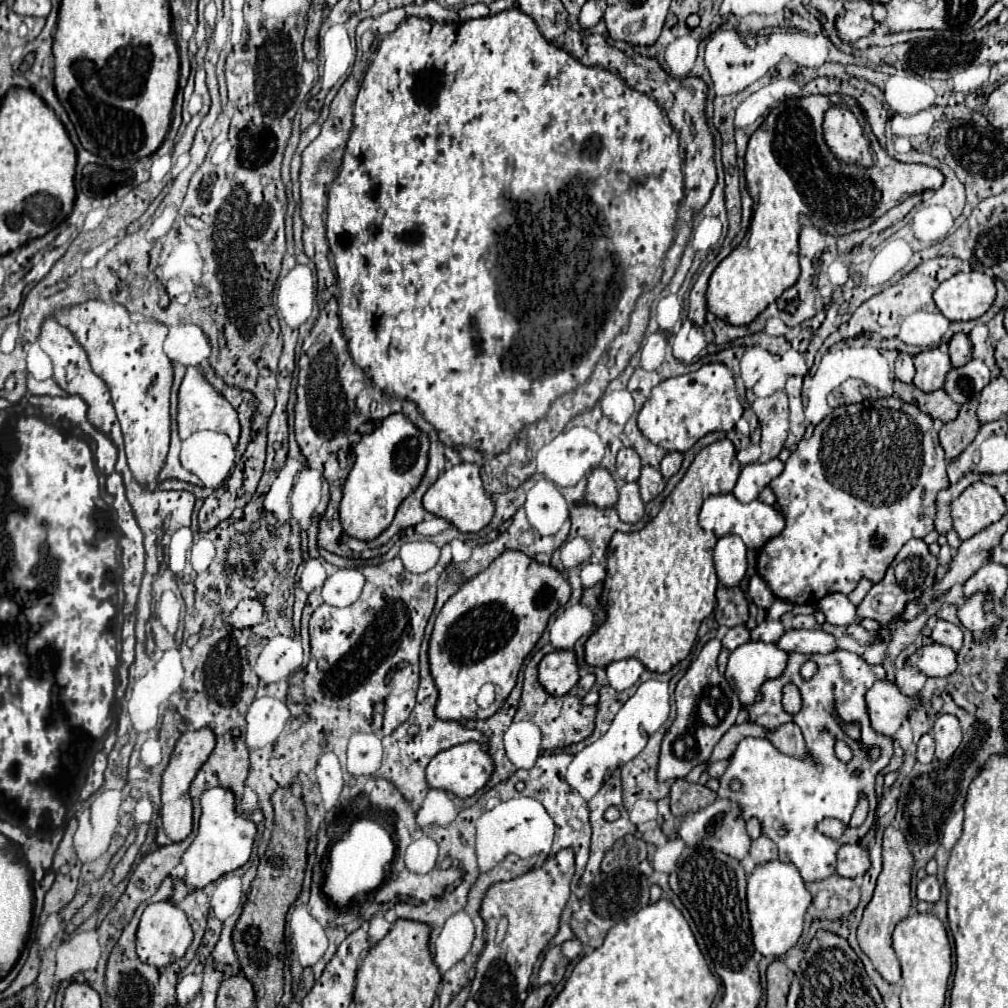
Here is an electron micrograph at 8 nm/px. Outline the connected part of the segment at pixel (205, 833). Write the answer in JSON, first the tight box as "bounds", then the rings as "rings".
{"bounds":[181,788,257,888],"rings":[[[211,788],[203,792],[197,836],[181,856],[181,864],[187,868],[181,880],[193,888],[205,888],[209,882],[221,878],[223,874],[241,868],[251,856],[255,834],[257,834],[255,824],[235,812],[233,792],[223,788]]]}

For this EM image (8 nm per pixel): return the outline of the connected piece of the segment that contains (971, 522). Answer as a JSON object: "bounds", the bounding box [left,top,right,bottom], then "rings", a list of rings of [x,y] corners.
{"bounds":[951,480,1007,540],"rings":[[[981,480],[967,486],[963,494],[951,504],[953,528],[961,540],[967,540],[987,526],[999,522],[1005,512],[1007,506],[1001,494]]]}

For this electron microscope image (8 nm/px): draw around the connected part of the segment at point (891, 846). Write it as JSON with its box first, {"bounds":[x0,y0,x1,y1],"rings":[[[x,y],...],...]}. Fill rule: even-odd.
{"bounds":[857,826,913,984],"rings":[[[893,826],[885,828],[885,834],[883,834],[883,870],[877,878],[877,888],[873,892],[873,898],[867,904],[863,918],[857,926],[857,940],[859,940],[861,950],[873,962],[875,970],[889,984],[897,984],[901,980],[901,966],[899,966],[897,956],[893,952],[893,946],[891,946],[891,934],[893,934],[895,924],[899,920],[903,920],[911,908],[911,890],[909,890],[911,868],[913,868],[913,856],[907,848],[905,836],[901,834],[899,828],[893,828]]]}

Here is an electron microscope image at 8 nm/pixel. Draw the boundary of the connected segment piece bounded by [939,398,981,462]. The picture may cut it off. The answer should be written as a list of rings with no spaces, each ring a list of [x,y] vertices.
[[[973,398],[961,406],[959,416],[955,420],[943,424],[943,428],[939,430],[939,444],[945,450],[947,462],[955,460],[975,440],[981,426],[975,410],[977,410],[977,400]]]

